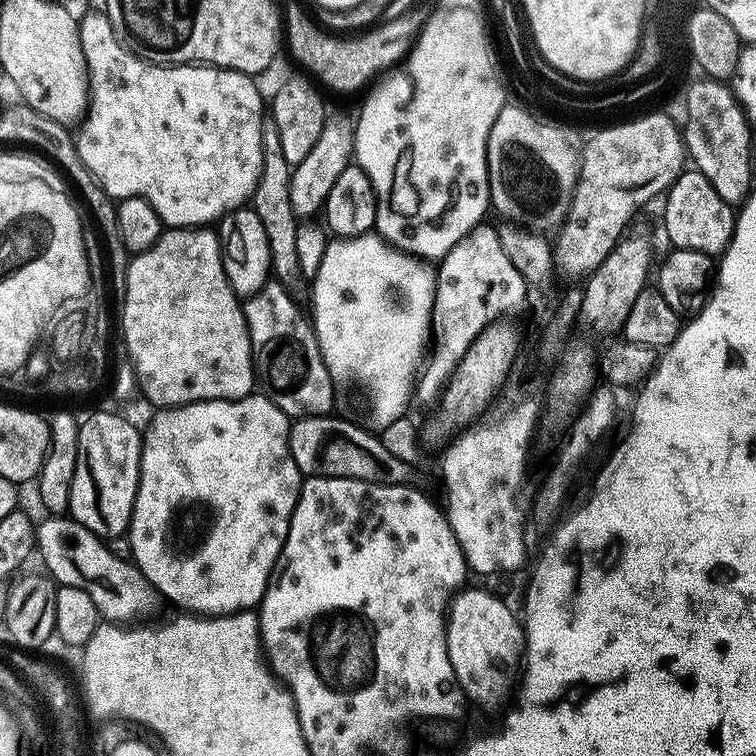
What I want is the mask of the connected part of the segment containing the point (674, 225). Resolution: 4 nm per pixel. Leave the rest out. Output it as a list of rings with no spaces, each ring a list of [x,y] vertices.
[[[695,170],[681,172],[677,180],[671,181],[663,200],[664,232],[668,235],[672,248],[698,250],[702,254],[716,258],[732,241],[737,213],[733,205],[725,202],[722,194],[718,194],[718,190],[710,184],[710,178],[706,178],[706,174]]]

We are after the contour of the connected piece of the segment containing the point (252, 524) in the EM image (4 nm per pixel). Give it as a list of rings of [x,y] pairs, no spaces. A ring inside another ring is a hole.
[[[249,394],[241,400],[199,400],[196,404],[181,404],[155,413],[157,416],[142,432],[140,446],[140,485],[132,507],[132,522],[128,525],[126,537],[132,544],[132,560],[148,579],[157,593],[168,600],[181,604],[181,609],[192,614],[226,616],[241,610],[252,610],[264,599],[268,579],[276,567],[282,546],[288,537],[294,506],[300,497],[302,473],[291,456],[292,446],[288,444],[290,418],[272,400],[263,394]]]

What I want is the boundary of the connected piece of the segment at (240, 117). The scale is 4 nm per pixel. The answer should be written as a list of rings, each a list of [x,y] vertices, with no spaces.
[[[80,34],[80,45],[84,55],[84,66],[88,74],[89,98],[87,109],[78,124],[80,129],[75,129],[74,139],[82,162],[92,171],[97,184],[104,189],[107,196],[111,196],[116,202],[131,196],[146,198],[146,202],[150,202],[150,206],[154,206],[154,210],[168,228],[208,226],[219,221],[220,217],[226,215],[227,212],[245,207],[251,201],[262,174],[262,126],[266,119],[266,100],[260,97],[260,92],[256,89],[255,82],[252,81],[255,79],[249,73],[235,72],[229,68],[201,66],[197,63],[175,66],[154,64],[130,51],[117,36]]]

